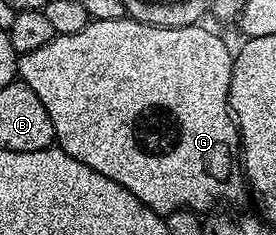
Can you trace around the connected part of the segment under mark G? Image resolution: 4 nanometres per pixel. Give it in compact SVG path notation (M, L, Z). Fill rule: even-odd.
M125 19L123 21L89 20L82 31L74 35L57 35L46 47L38 47L38 51L23 54L18 61L18 77L25 85L42 99L42 107L46 107L46 115L50 115L50 123L54 123L56 132L55 144L66 155L86 163L98 175L106 175L106 179L114 179L130 195L134 195L146 207L155 213L167 215L179 209L193 209L198 214L212 211L215 205L224 205L227 201L236 201L246 193L246 178L242 164L240 148L240 130L228 108L228 79L232 72L234 60L233 50L216 33L203 29L203 24L186 27L158 27L147 25L141 21Z

